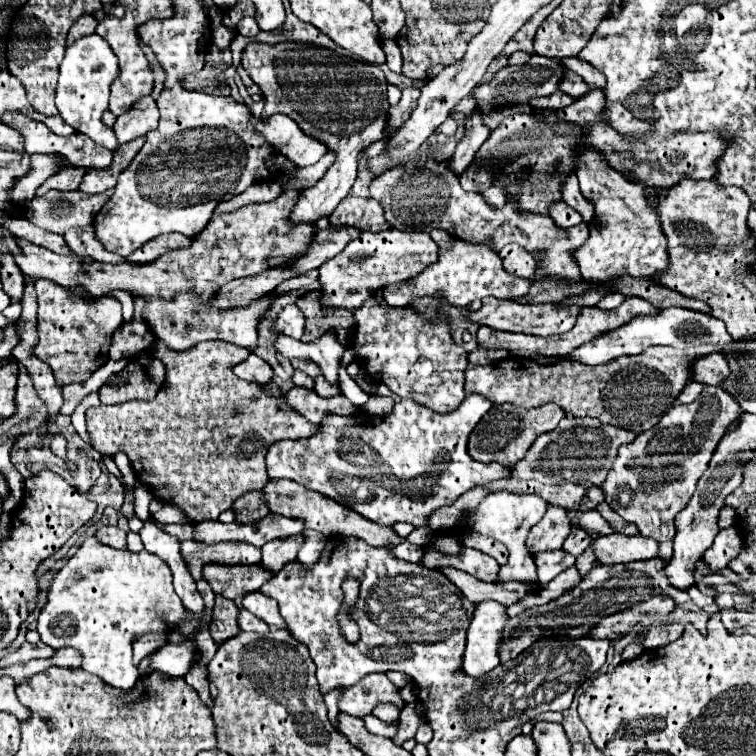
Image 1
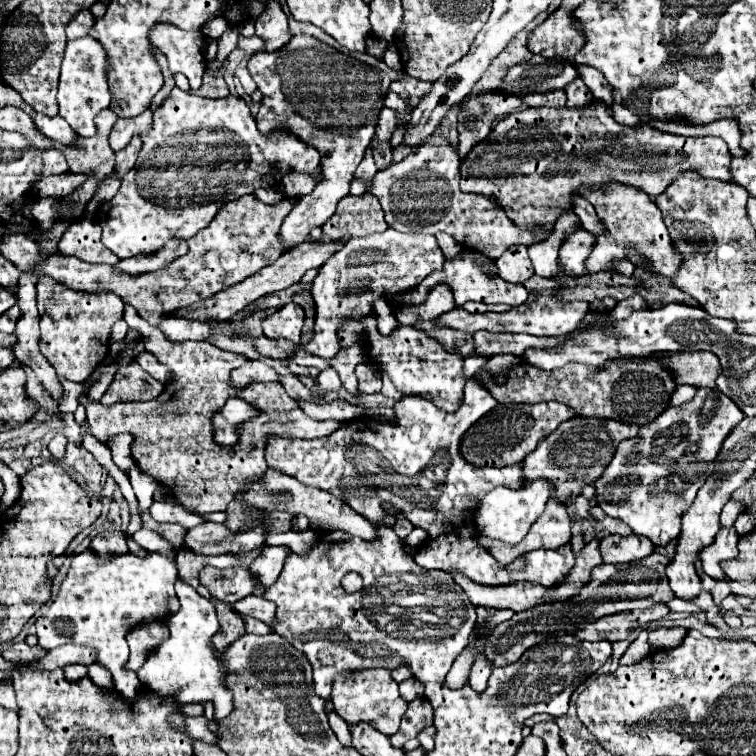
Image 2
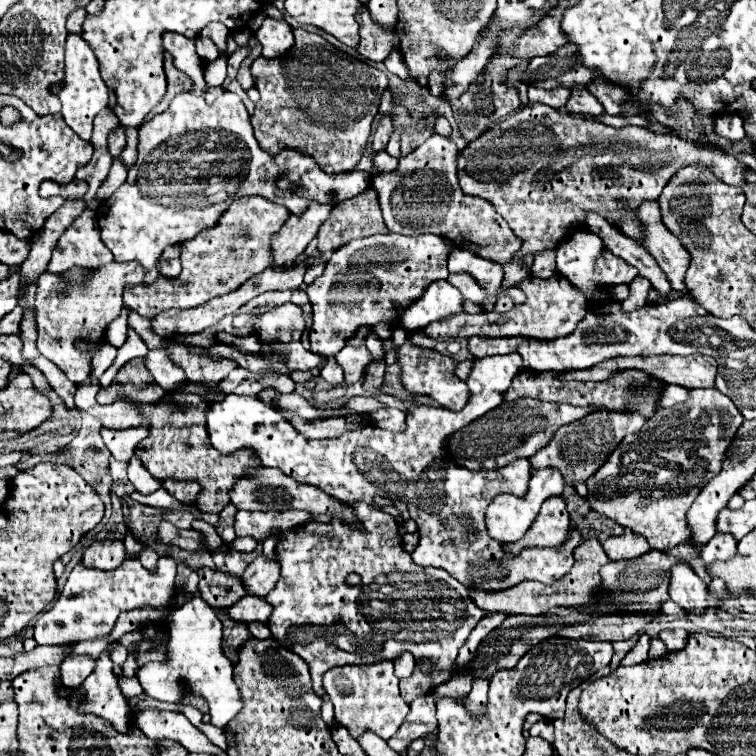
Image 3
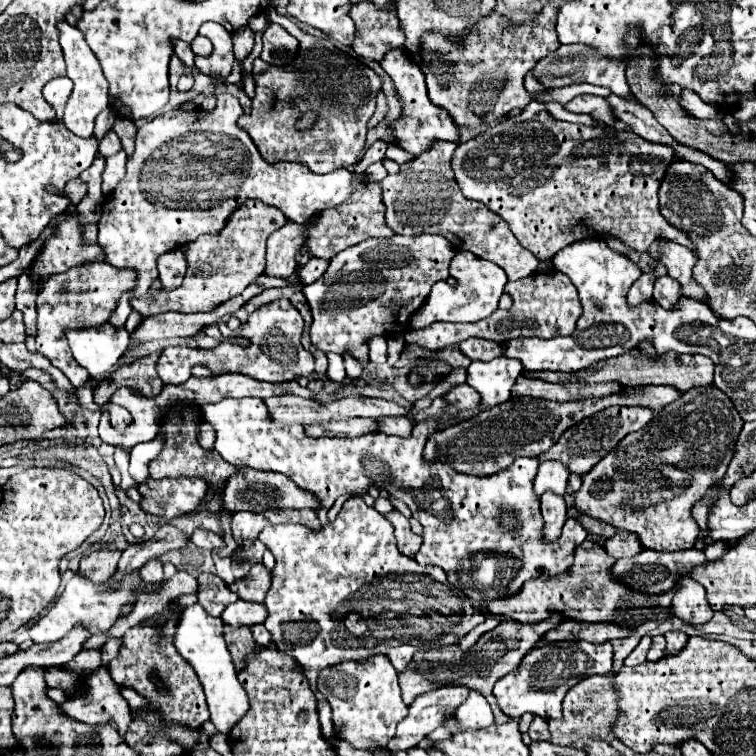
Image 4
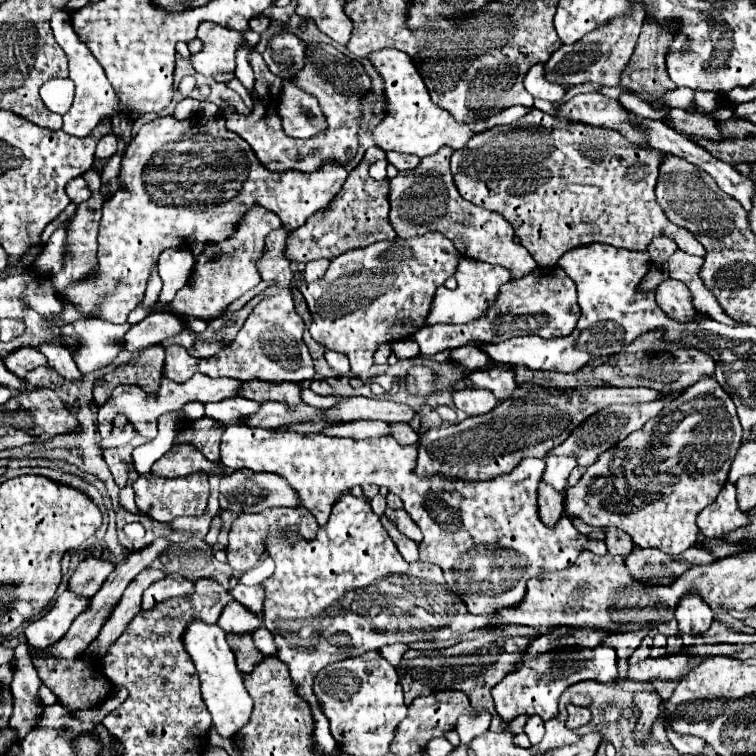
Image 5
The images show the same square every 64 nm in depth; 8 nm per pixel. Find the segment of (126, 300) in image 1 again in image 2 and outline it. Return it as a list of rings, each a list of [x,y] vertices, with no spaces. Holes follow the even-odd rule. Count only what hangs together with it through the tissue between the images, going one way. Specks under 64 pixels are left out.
[[[130,304],[124,308],[126,324],[142,332],[142,342],[146,350],[158,356],[158,360],[172,370],[172,382],[166,390],[150,402],[118,402],[112,406],[102,406],[88,398],[90,390],[84,390],[78,402],[86,408],[86,418],[92,428],[92,434],[106,444],[108,438],[130,432],[136,436],[132,444],[132,456],[136,464],[154,476],[162,486],[172,488],[174,496],[182,502],[186,510],[196,510],[198,514],[224,512],[232,502],[234,494],[248,482],[260,480],[266,472],[262,468],[262,448],[270,434],[292,436],[292,438],[322,438],[338,430],[344,422],[338,420],[314,420],[306,416],[296,400],[290,398],[282,384],[254,384],[246,390],[230,388],[230,374],[234,367],[239,367],[247,358],[242,354],[224,352],[208,342],[172,342],[150,326],[144,318],[134,312]],[[240,396],[246,402],[262,410],[260,416],[242,424],[240,442],[232,448],[216,446],[212,440],[212,416],[220,410],[228,398]]]

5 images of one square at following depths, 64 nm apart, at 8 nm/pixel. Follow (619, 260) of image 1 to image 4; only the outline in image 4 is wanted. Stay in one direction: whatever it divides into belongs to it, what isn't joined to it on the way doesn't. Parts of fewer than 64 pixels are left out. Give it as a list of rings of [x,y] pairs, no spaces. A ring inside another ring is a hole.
[[[664,240],[662,244],[662,258],[660,262],[666,264],[668,268],[668,276],[672,276],[674,280],[678,280],[682,284],[682,292],[702,304],[706,304],[706,292],[702,292],[700,284],[694,284],[694,276],[692,276],[692,268],[698,262],[698,256],[694,252],[690,252],[688,248]]]

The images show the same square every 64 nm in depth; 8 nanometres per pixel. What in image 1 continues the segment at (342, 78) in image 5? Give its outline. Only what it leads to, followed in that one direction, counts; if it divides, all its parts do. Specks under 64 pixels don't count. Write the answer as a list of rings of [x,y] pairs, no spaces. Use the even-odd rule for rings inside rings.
[[[251,42],[241,55],[241,65],[262,90],[262,120],[274,114],[286,114],[302,128],[302,132],[308,132],[308,136],[314,136],[316,140],[326,144],[328,152],[334,154],[334,164],[320,178],[320,184],[310,188],[308,194],[300,194],[290,214],[292,224],[314,224],[320,218],[330,216],[338,202],[348,196],[356,180],[358,160],[362,152],[384,134],[386,112],[380,100],[368,98],[368,94],[360,92],[356,86],[322,86],[322,82],[316,82],[310,72],[300,72],[296,68],[292,70],[292,44],[304,42],[282,42],[274,45]]]

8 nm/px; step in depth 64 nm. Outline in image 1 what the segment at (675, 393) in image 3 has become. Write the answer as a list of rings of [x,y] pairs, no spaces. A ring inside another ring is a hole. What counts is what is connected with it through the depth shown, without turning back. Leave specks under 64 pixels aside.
[[[692,382],[692,384],[688,384],[686,386],[686,390],[682,390],[680,394],[678,394],[678,404],[684,404],[684,402],[694,402],[696,398],[698,398],[698,394],[702,392],[702,384],[696,384],[696,382]]]

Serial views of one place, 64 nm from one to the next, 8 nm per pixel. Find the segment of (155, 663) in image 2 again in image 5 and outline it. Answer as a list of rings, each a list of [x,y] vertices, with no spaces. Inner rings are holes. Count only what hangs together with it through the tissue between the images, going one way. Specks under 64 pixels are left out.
[[[192,622],[184,634],[184,646],[188,654],[192,656],[192,662],[196,666],[196,672],[200,676],[200,688],[202,698],[212,714],[214,728],[222,738],[234,738],[238,730],[246,726],[246,720],[250,720],[252,712],[252,700],[244,688],[244,674],[236,668],[234,652],[230,650],[226,642],[226,634],[216,624],[202,624]]]

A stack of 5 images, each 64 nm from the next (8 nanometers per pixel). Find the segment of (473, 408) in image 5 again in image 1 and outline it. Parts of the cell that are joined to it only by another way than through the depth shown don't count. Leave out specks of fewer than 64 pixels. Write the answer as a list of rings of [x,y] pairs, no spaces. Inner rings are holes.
[[[368,298],[360,310],[354,312],[356,332],[354,348],[362,358],[364,370],[382,382],[402,398],[414,398],[416,402],[432,408],[434,412],[452,412],[464,400],[464,372],[468,352],[456,346],[450,338],[450,328],[444,318],[422,318],[412,308],[390,308],[378,304],[376,298]]]

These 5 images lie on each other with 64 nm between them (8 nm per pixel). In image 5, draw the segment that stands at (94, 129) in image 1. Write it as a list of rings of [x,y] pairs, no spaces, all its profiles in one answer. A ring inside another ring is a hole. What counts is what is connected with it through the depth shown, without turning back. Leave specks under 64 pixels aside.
[[[56,12],[52,18],[50,18],[50,28],[54,32],[54,38],[56,42],[62,46],[62,50],[66,52],[68,56],[68,62],[70,62],[70,80],[76,84],[76,96],[74,96],[74,104],[72,108],[64,114],[64,132],[70,134],[70,136],[78,136],[78,138],[84,138],[88,136],[94,126],[106,118],[106,116],[114,116],[114,114],[124,114],[131,120],[138,119],[139,114],[129,108],[125,108],[120,104],[118,96],[114,94],[106,74],[102,72],[102,66],[98,66],[96,58],[90,54],[90,50],[78,40],[72,24],[70,24],[70,14],[68,12]]]

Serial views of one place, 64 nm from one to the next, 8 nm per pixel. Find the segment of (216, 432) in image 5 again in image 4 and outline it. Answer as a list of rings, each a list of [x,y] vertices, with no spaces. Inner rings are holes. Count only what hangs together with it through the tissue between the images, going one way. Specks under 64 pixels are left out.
[[[202,420],[200,426],[198,426],[198,444],[204,448],[204,450],[214,450],[214,442],[216,442],[216,432],[214,428]]]

